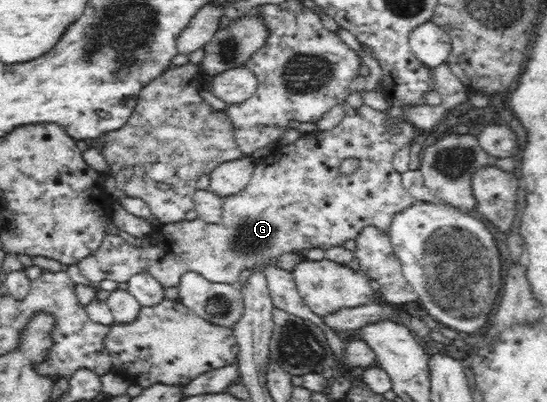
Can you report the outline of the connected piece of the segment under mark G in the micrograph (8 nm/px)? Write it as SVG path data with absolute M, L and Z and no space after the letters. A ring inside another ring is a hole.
M366 104L356 108L348 107L340 123L332 129L327 131L317 129L316 133L302 135L294 143L279 144L274 152L264 155L262 161L257 159L256 155L248 185L241 192L223 197L220 222L208 223L196 218L190 221L162 224L149 233L147 242L141 247L127 243L118 235L106 234L100 247L92 255L78 261L77 266L80 273L96 285L104 279L126 283L132 275L147 271L165 289L177 288L186 271L199 273L204 279L214 283L236 285L244 269L252 270L261 267L273 306L296 317L310 320L323 329L330 349L333 349L335 361L340 361L336 368L341 373L348 374L346 367L343 367L347 338L329 328L319 315L307 307L298 293L293 274L276 266L274 261L282 253L298 258L315 247L326 251L333 246L342 246L348 239L355 240L366 226L374 226L387 232L394 217L417 202L403 188L401 173L398 173L393 166L394 154L406 145L414 146L417 141L412 129L413 125L406 120L400 120L393 128L390 128L386 124L386 112L378 111ZM350 157L360 161L358 168L349 175L342 175L338 170L340 163Z

